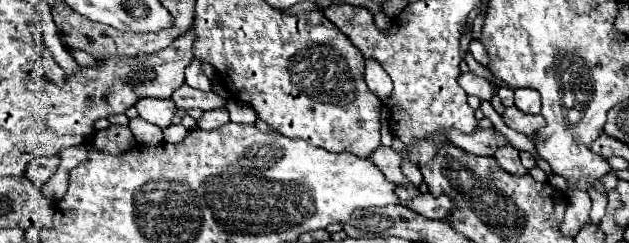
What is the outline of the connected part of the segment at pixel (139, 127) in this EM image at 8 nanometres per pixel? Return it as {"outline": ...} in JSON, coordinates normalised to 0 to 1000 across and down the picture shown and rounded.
{"outline":[[[211,481],[205,490],[205,531],[215,556],[215,580],[224,597],[253,597],[259,580],[259,547],[250,514],[234,506],[224,481]]]}

